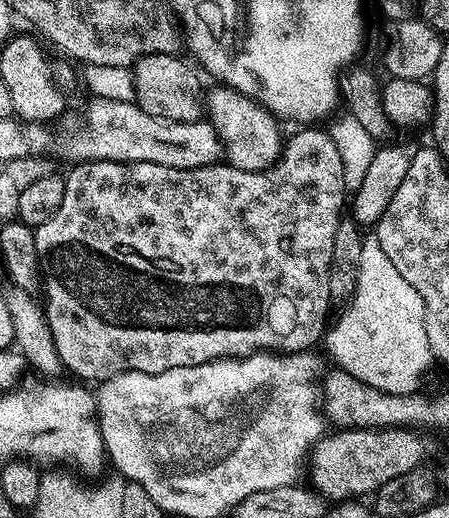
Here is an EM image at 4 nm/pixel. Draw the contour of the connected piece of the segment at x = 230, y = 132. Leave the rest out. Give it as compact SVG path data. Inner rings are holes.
M231 90L222 93L220 100L207 106L206 116L215 129L222 156L238 170L264 170L280 157L282 136L277 121L255 100L242 99L240 93ZM240 102L240 108L236 103Z

